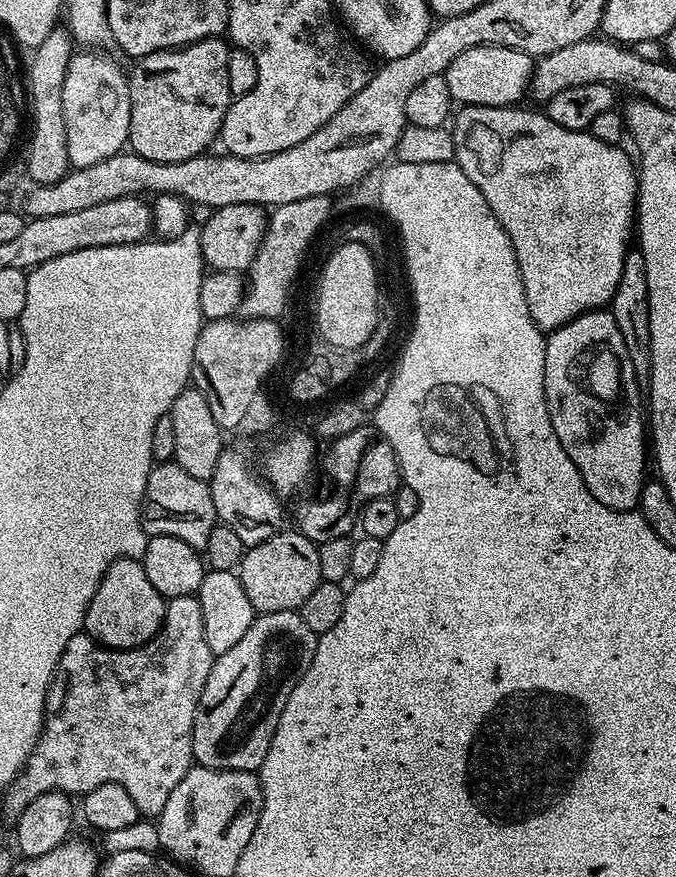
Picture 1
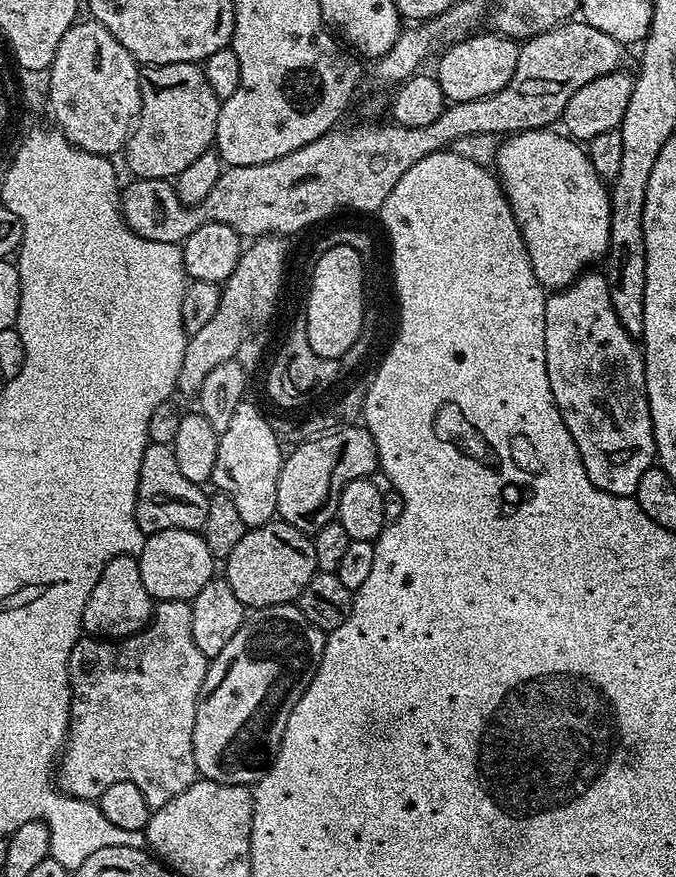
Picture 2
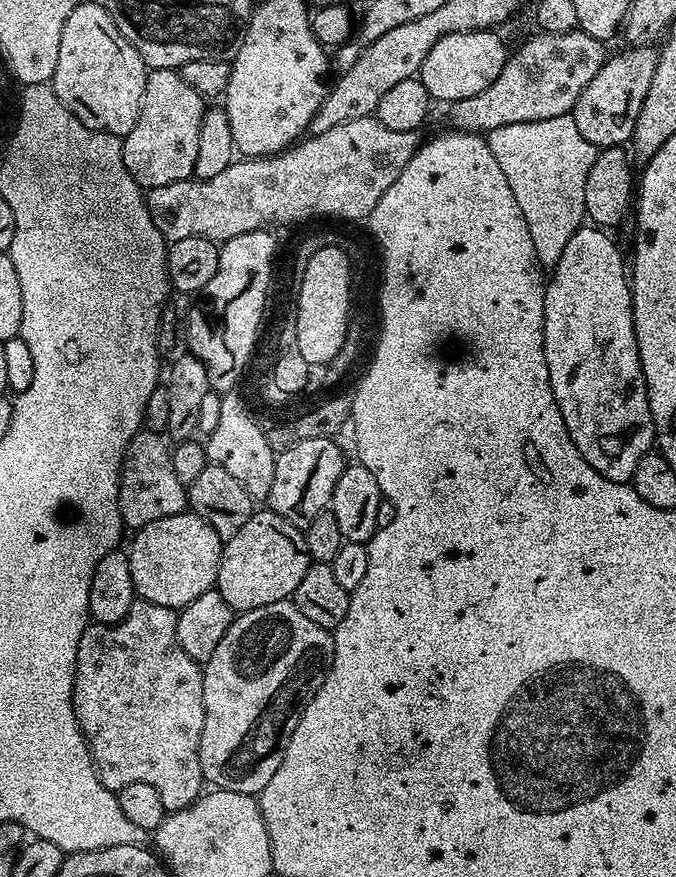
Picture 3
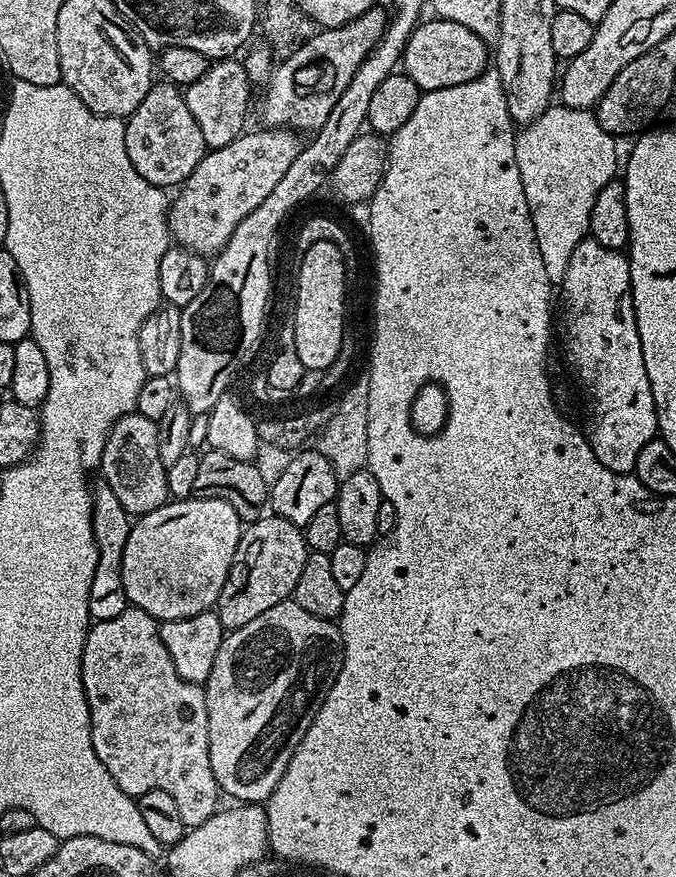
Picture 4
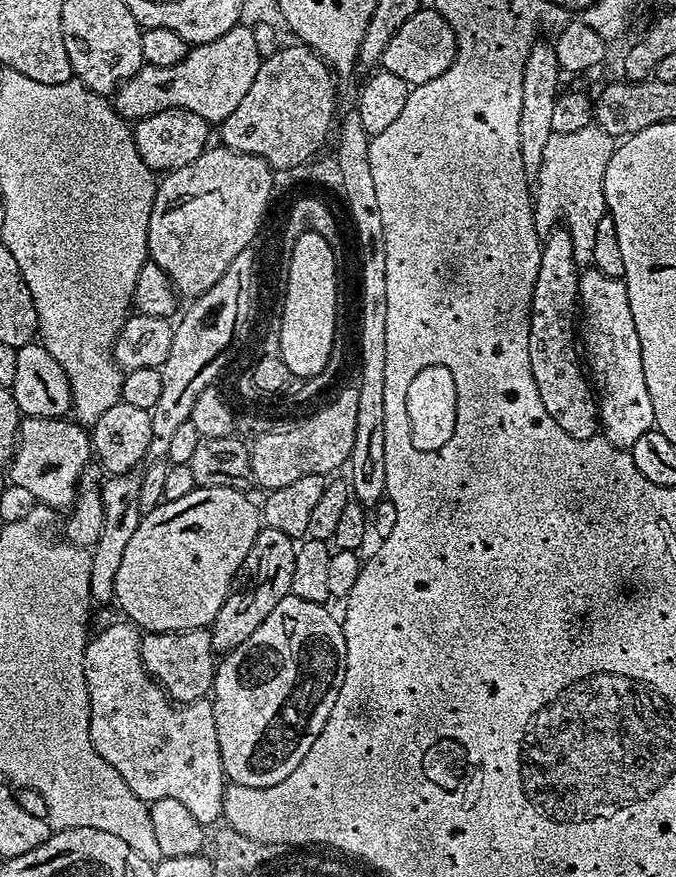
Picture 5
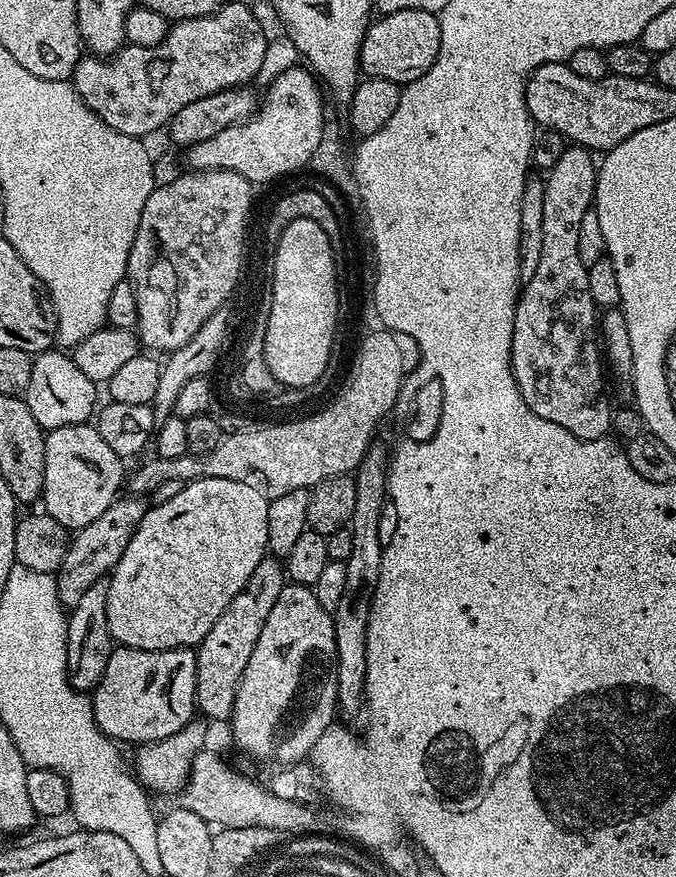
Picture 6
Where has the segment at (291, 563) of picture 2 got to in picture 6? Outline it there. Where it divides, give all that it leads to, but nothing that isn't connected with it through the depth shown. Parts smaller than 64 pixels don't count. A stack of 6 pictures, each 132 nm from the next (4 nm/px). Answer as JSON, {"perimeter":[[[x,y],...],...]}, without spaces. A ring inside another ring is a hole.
{"perimeter":[[[266,558],[258,562],[244,589],[226,606],[218,622],[210,626],[210,634],[206,634],[195,649],[196,706],[201,713],[205,712],[203,715],[209,721],[227,721],[231,717],[242,670],[246,670],[246,662],[250,662],[250,654],[254,654],[258,634],[262,634],[262,626],[266,626],[266,618],[270,618],[270,609],[278,602],[278,594],[282,594],[285,583],[286,568],[279,559]]]}

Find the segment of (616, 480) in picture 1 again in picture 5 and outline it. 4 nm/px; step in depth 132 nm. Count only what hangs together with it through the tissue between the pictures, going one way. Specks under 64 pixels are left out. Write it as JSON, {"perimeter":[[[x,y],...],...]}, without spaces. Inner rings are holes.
{"perimeter":[[[591,266],[585,267],[580,272],[578,308],[582,313],[582,327],[578,336],[582,341],[582,352],[586,357],[591,379],[598,389],[598,411],[603,439],[619,448],[631,450],[634,442],[642,438],[642,434],[653,431],[654,406],[650,403],[650,390],[646,390],[646,373],[642,370],[642,346],[638,342],[638,330],[634,327],[634,318],[630,315],[630,298],[626,294],[623,279],[602,274]]]}

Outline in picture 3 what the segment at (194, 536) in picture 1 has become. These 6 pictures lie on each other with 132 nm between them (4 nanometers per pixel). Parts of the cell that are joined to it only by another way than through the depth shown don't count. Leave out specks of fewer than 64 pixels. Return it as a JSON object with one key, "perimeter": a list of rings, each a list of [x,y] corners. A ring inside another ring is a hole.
{"perimeter":[[[141,430],[129,442],[124,451],[124,461],[120,463],[120,493],[118,494],[120,513],[129,529],[145,528],[158,518],[170,518],[174,514],[188,508],[188,490],[185,484],[178,482],[178,474],[174,474],[172,448],[169,441],[161,433]]]}

